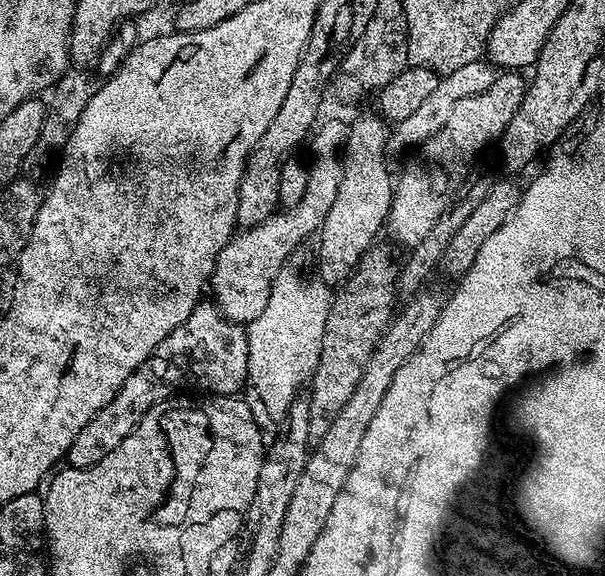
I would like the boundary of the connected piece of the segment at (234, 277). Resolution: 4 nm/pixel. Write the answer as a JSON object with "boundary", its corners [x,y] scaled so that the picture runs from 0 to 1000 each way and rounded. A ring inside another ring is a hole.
{"boundary":[[[574,207],[539,208],[512,238],[516,271],[522,280],[509,285],[506,344],[499,344],[493,358],[451,368],[446,378],[426,385],[418,396],[392,401],[374,420],[367,441],[360,441],[347,488],[347,514],[350,507],[349,519],[375,556],[408,566],[420,559],[420,552],[426,552],[426,545],[433,545],[433,538],[440,538],[453,483],[460,483],[471,458],[478,457],[481,444],[476,443],[514,403],[516,408],[527,405],[529,389],[539,372],[545,372],[545,358],[552,358],[552,342],[559,337],[559,323],[565,316],[569,255],[575,245],[579,215]]]}

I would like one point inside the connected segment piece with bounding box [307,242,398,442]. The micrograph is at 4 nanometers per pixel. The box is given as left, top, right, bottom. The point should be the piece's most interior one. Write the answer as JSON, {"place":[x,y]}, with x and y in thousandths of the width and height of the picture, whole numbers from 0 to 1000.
{"place":[597,536]}

